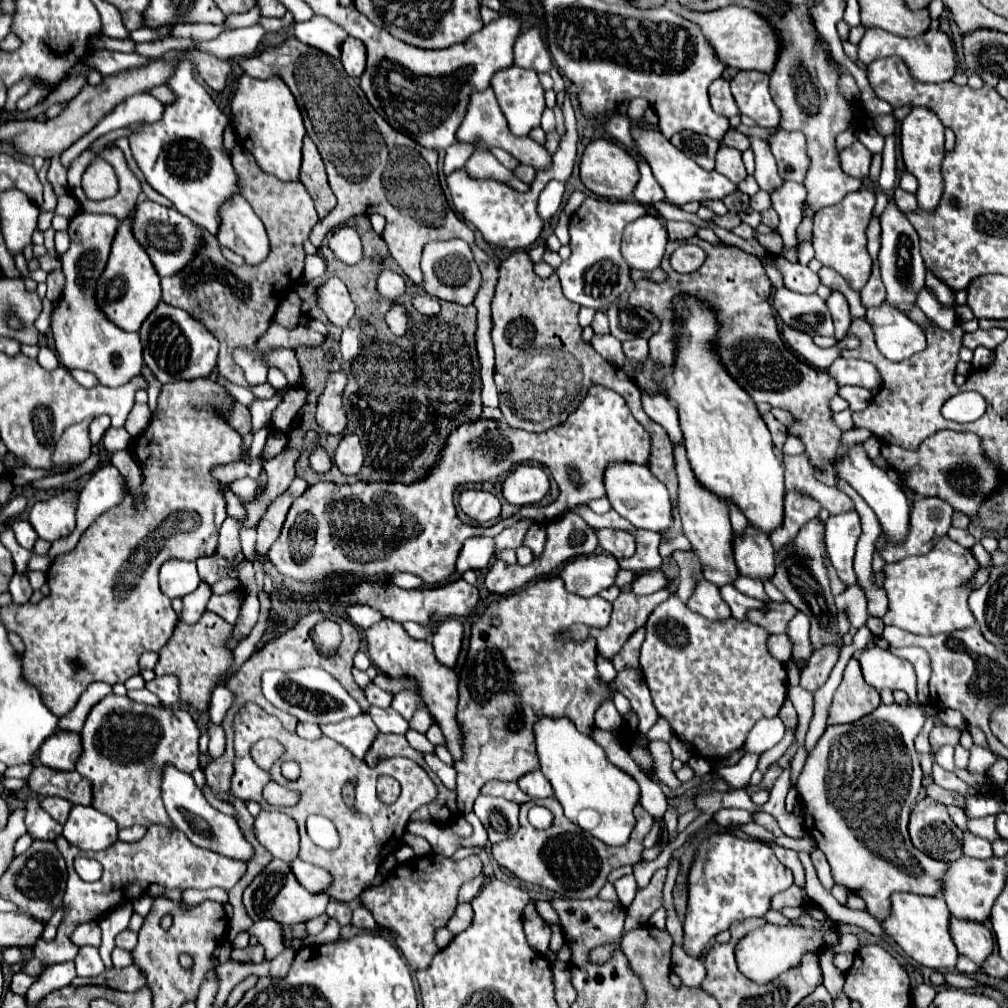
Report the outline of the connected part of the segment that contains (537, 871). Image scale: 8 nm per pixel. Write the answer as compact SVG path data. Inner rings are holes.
M554 796L530 800L530 802L520 806L520 830L518 830L518 834L514 838L510 838L510 842L494 844L492 856L500 858L500 866L524 882L554 890L556 894L562 894L564 898L580 898L580 900L582 898L596 898L598 892L602 890L602 886L606 884L606 878L612 870L620 868L620 866L634 864L642 856L642 850L644 850L642 840L650 832L654 820L640 804L636 804L636 808L634 808L634 816L636 816L636 826L630 834L630 840L624 846L608 846L608 844L600 842L598 838L594 838L590 832L582 830L578 824L564 818L562 806L556 802ZM534 804L546 806L548 810L554 812L556 818L554 818L554 826L550 830L540 832L528 822L528 810Z

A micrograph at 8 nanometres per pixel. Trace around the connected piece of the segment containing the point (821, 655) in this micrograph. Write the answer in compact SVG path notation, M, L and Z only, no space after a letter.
M826 646L822 650L816 650L800 674L800 686L814 694L828 680L838 660L838 652L840 646Z

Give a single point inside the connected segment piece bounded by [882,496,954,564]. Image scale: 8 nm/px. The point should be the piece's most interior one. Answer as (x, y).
(931, 518)

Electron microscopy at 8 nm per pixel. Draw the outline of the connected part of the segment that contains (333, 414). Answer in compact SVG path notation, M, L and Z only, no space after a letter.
M336 372L328 378L326 390L318 398L316 422L328 434L344 434L344 430L346 430L348 420L342 410L344 386L346 386L346 376L342 372Z

